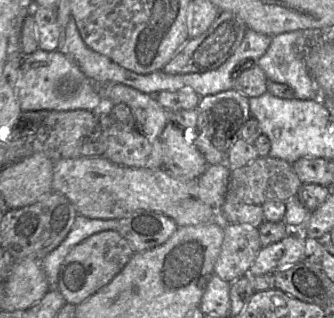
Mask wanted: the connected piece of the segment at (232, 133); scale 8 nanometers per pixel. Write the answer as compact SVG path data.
M234 89L201 97L196 109L198 110L197 131L204 133L213 146L225 154L241 138L242 127L252 118L249 98Z

